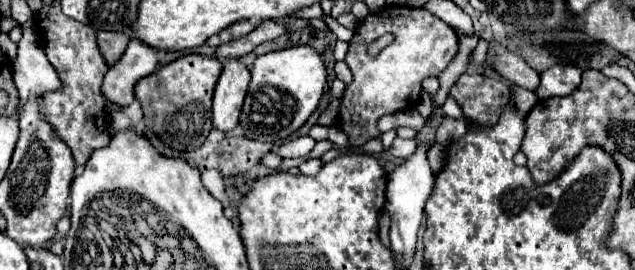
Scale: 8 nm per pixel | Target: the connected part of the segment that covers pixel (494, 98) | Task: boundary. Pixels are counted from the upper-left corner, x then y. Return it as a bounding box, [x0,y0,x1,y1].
[450,74,512,128]

